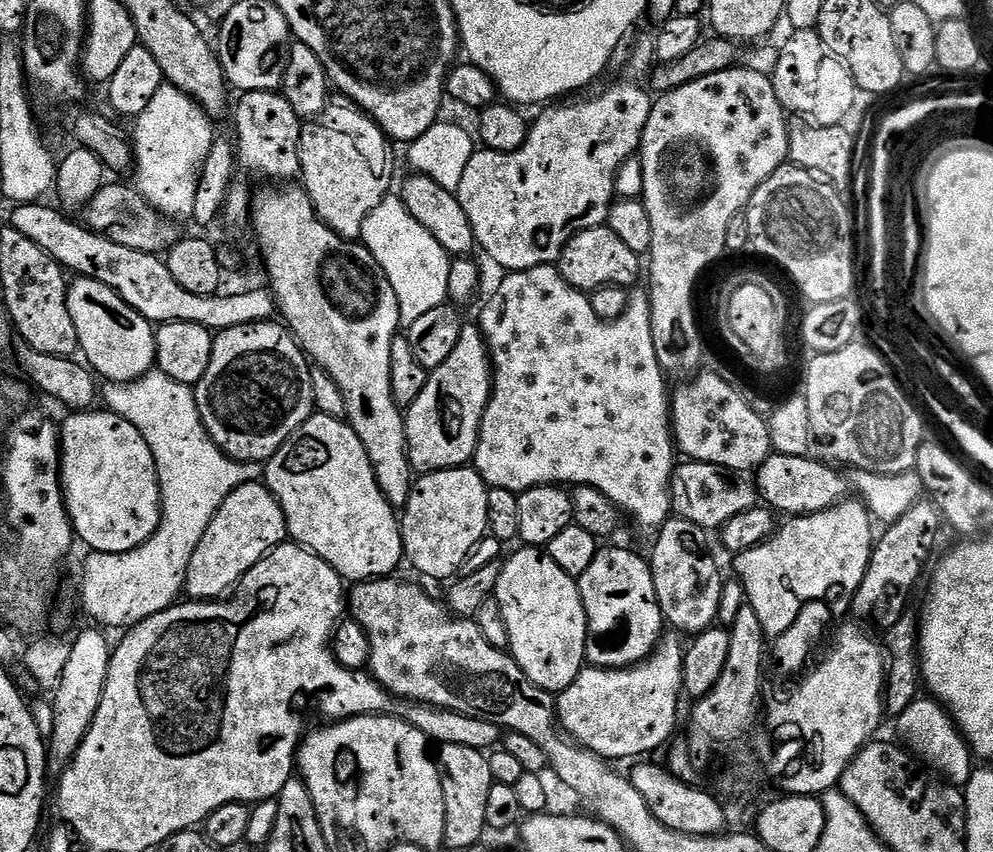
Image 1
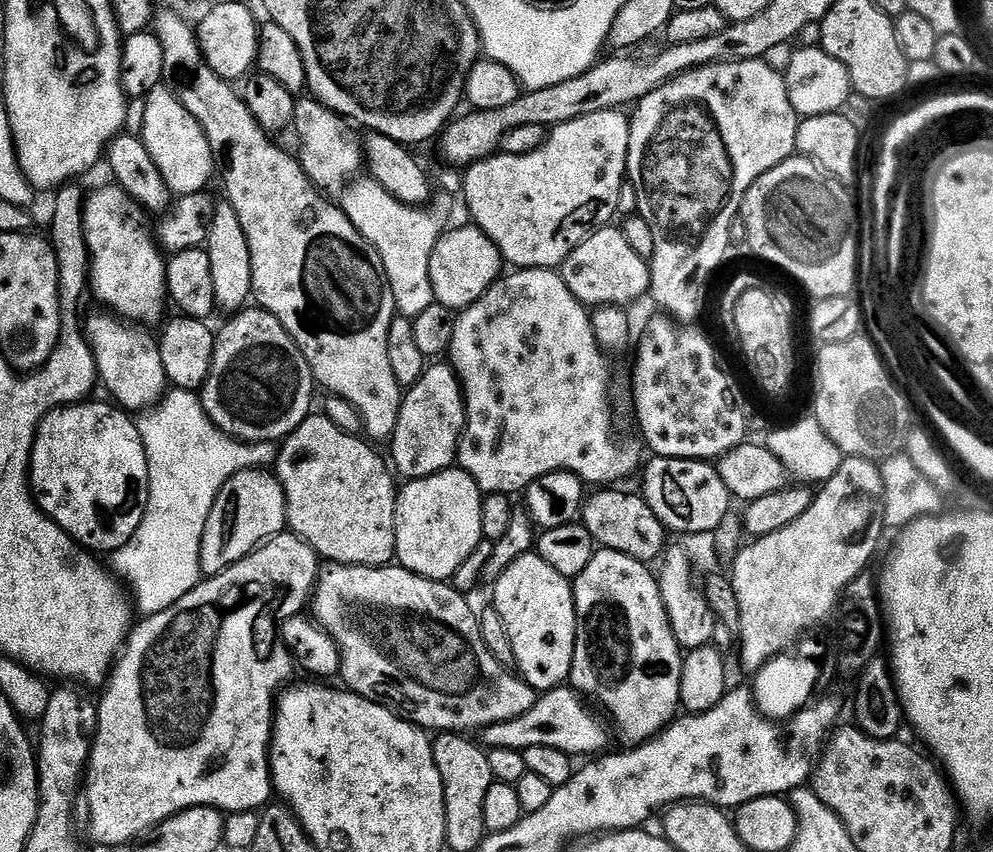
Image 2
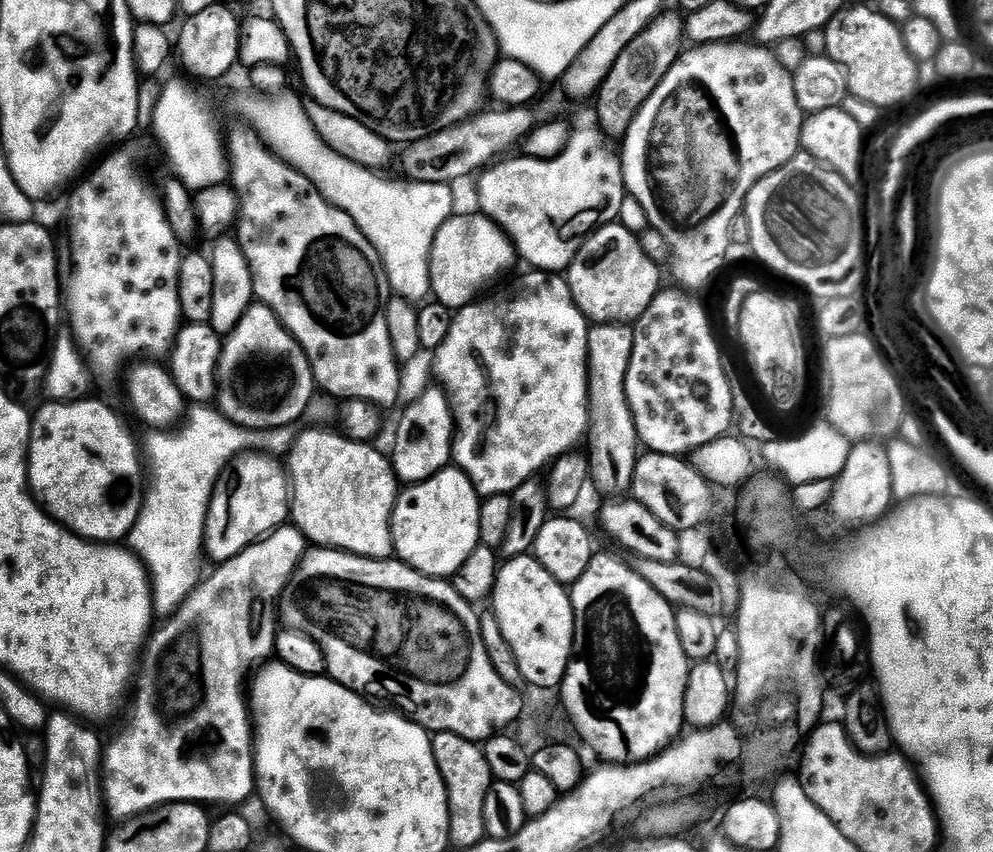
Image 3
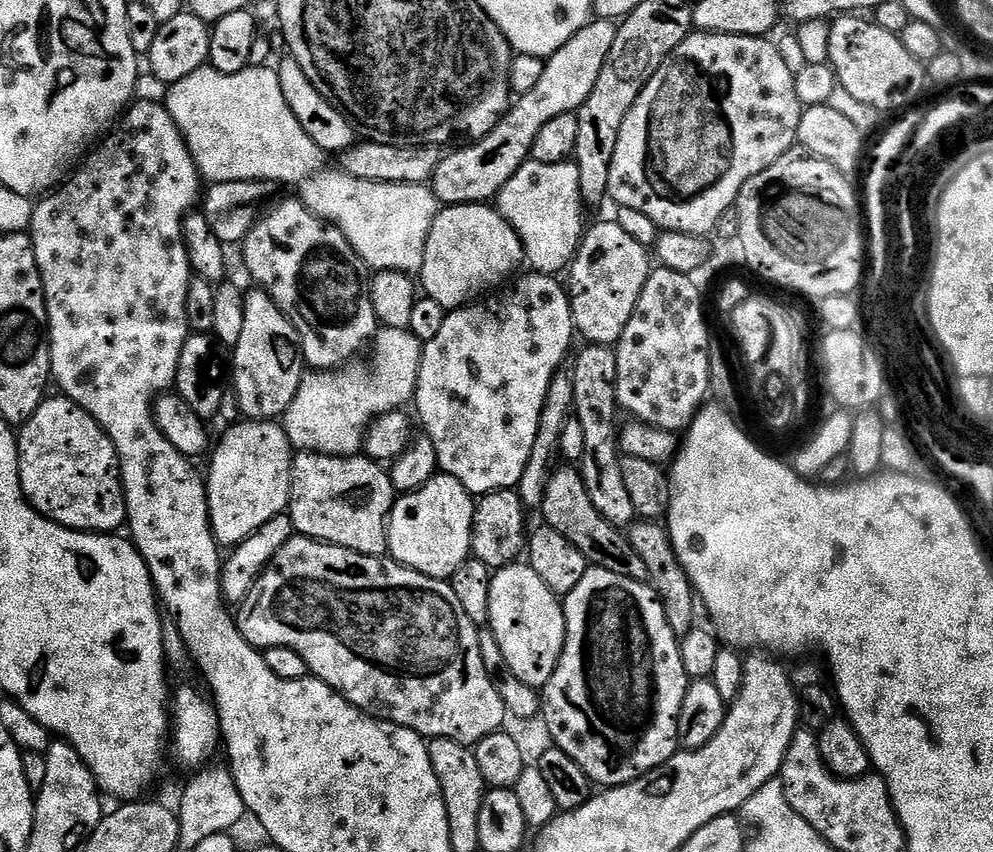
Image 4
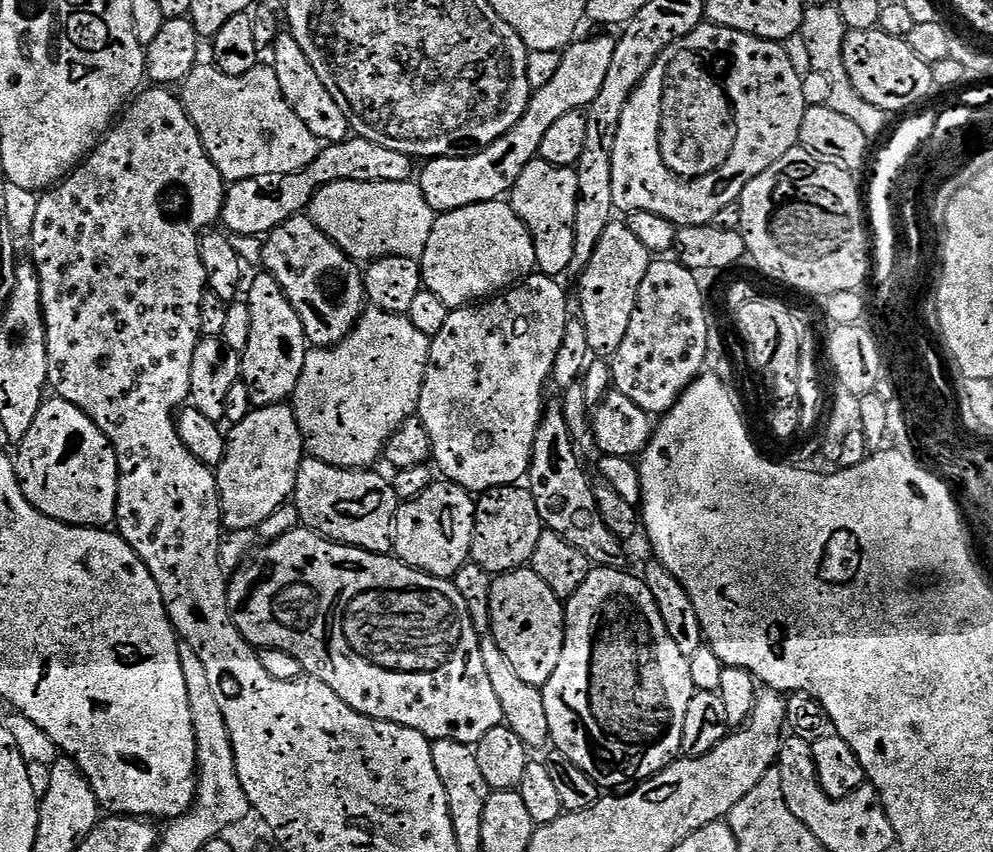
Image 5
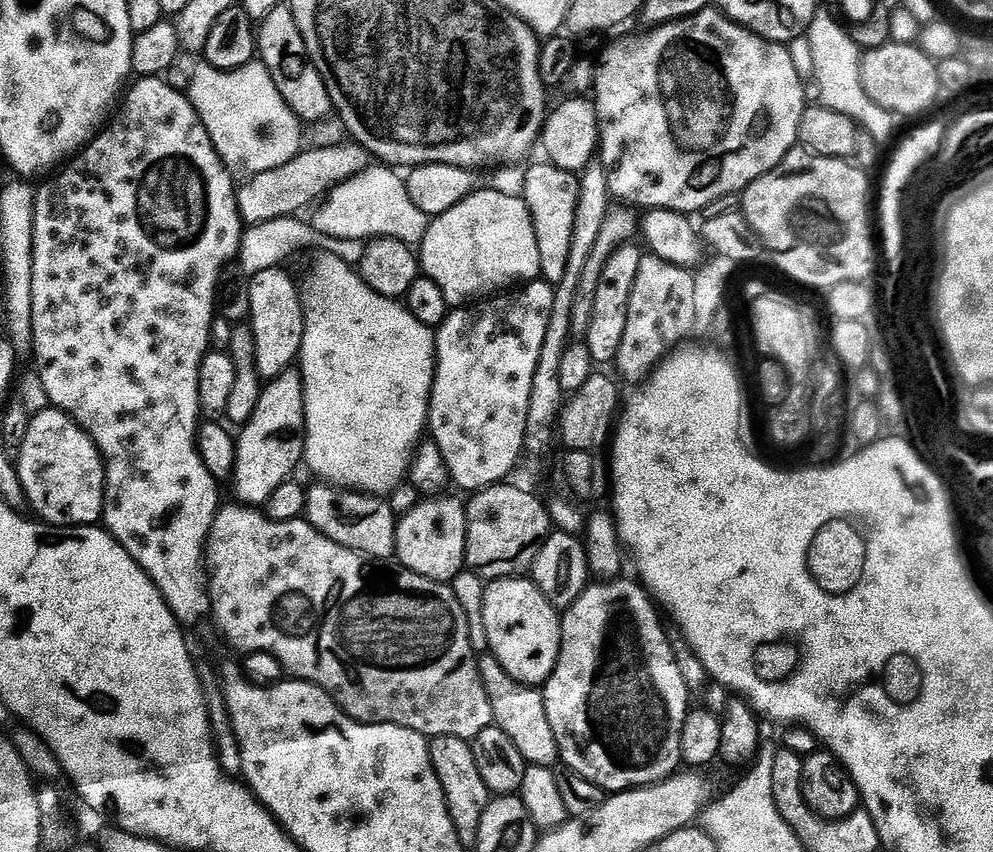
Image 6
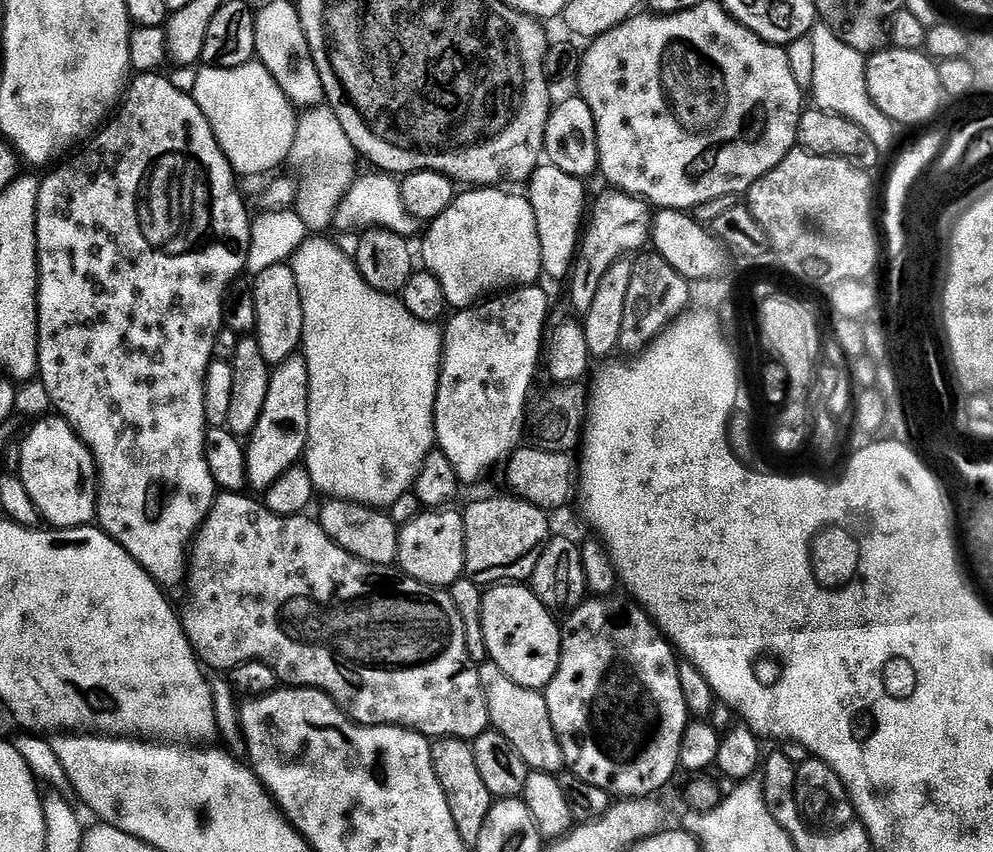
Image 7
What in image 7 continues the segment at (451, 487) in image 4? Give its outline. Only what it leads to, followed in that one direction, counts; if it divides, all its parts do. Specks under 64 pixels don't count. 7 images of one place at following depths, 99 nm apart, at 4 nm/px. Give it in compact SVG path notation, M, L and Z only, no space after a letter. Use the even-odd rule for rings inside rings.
M424 510L400 528L398 568L409 580L417 580L435 588L451 589L455 580L464 576L464 518L459 511Z

